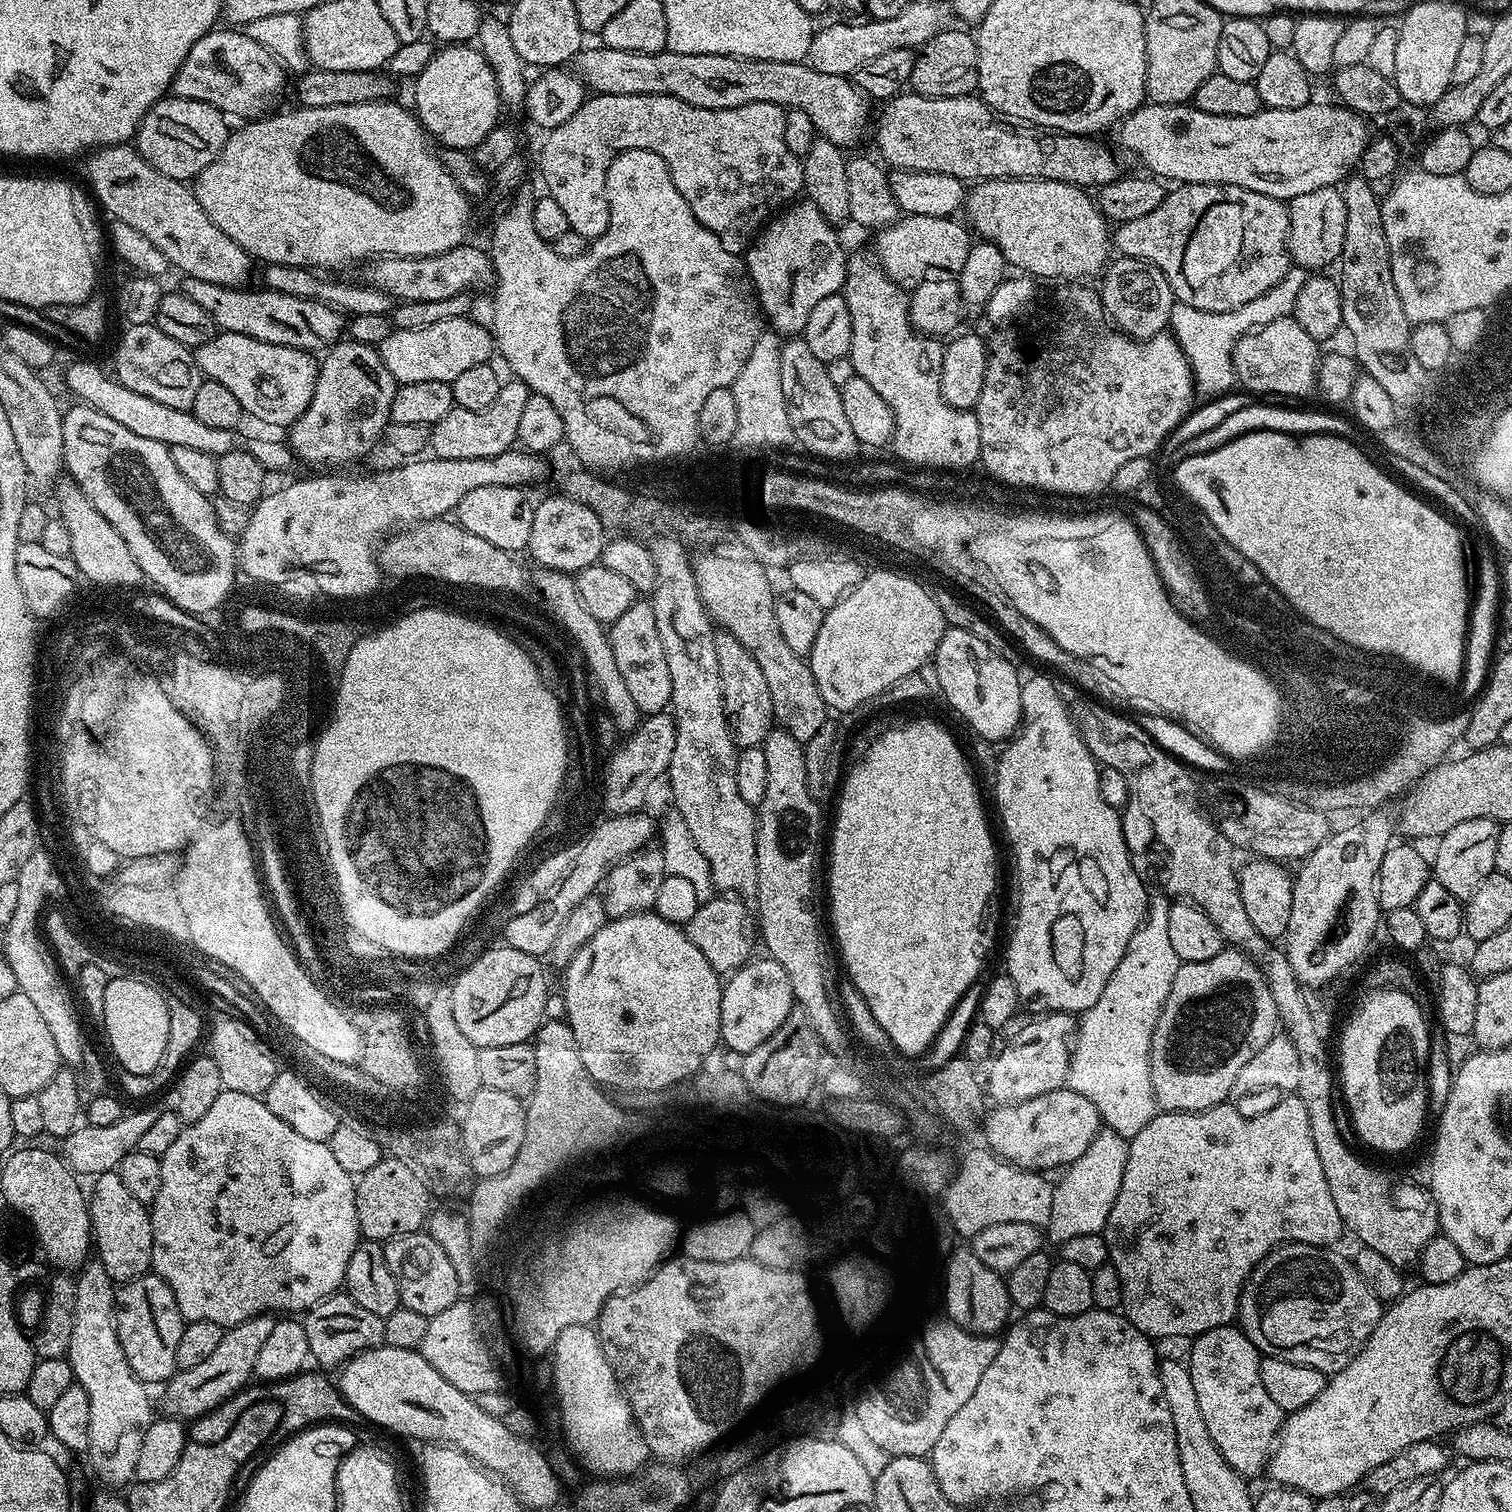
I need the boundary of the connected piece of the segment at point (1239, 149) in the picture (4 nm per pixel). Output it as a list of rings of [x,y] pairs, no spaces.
[[[1145,102],[1120,121],[1116,140],[1132,156],[1145,164],[1153,177],[1181,184],[1233,184],[1275,200],[1290,202],[1298,194],[1339,185],[1359,165],[1370,133],[1369,121],[1339,103],[1313,102],[1298,110],[1274,110],[1261,107],[1249,116],[1206,114],[1188,104],[1153,104]]]

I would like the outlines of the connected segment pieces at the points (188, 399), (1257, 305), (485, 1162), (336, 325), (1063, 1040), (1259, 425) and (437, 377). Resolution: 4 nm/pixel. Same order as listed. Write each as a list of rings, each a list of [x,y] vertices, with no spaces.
[[[155,323],[129,324],[123,330],[124,337],[116,348],[115,379],[137,394],[146,394],[146,398],[162,402],[162,406],[174,406],[174,410],[191,409],[202,379],[193,349],[182,342],[174,342],[170,334],[162,334]]]
[[[1299,266],[1289,267],[1288,273],[1276,286],[1270,286],[1266,294],[1258,294],[1258,298],[1250,302],[1242,302],[1242,306],[1234,306],[1234,310],[1225,312],[1207,312],[1194,306],[1173,303],[1172,313],[1168,319],[1171,335],[1182,346],[1186,358],[1192,367],[1192,378],[1197,393],[1204,396],[1220,396],[1228,392],[1232,384],[1237,383],[1236,370],[1232,361],[1232,351],[1245,332],[1266,326],[1283,316],[1292,316],[1296,311],[1298,293],[1308,280],[1309,269]]]
[[[506,1090],[480,1092],[468,1108],[468,1120],[464,1120],[464,1140],[468,1140],[468,1152],[476,1156],[477,1177],[503,1176],[512,1167],[514,1158],[522,1146],[524,1114],[526,1108],[521,1097]]]
[[[184,276],[182,282],[184,282],[182,285],[184,295],[189,296],[194,302],[198,302],[198,306],[202,306],[202,310],[206,310],[206,314],[210,314],[210,318],[214,318],[217,329],[222,332],[246,334],[258,342],[270,342],[278,346],[294,346],[305,350],[315,349],[314,346],[319,340],[324,343],[324,346],[331,345],[333,342],[339,341],[346,332],[345,317],[328,304],[322,303],[321,300],[307,300],[298,298],[294,294],[282,294],[271,290],[244,292],[248,290],[243,287],[223,288],[220,284],[202,282],[193,276]]]
[[[1050,1012],[1029,1019],[1026,1030],[1018,1030],[1018,1034],[1014,1034],[1005,1043],[1008,1045],[995,1055],[996,1068],[992,1068],[992,1088],[1000,1088],[1004,1096],[1012,1096],[1012,1100],[1022,1102],[1038,1094],[1046,1094],[1065,1087],[1069,1083],[1072,1071],[1070,1041],[1073,1036],[1074,1020],[1067,1012]]]
[[[1268,402],[1272,404],[1244,404],[1241,408],[1236,408],[1233,412],[1228,412],[1221,418],[1217,424],[1212,424],[1209,428],[1201,430],[1197,436],[1192,436],[1189,440],[1184,440],[1176,449],[1173,450],[1173,461],[1179,462],[1190,458],[1191,456],[1197,456],[1198,454],[1206,454],[1210,450],[1218,450],[1222,446],[1226,446],[1231,440],[1237,440],[1242,438],[1246,434],[1251,432],[1291,432],[1293,434],[1327,434],[1330,436],[1342,436],[1345,438],[1351,437],[1353,434],[1352,426],[1354,427],[1351,419],[1343,420],[1340,416],[1335,416],[1332,412],[1303,412],[1300,408],[1279,408],[1279,403]]]
[[[468,316],[446,318],[418,330],[389,331],[385,340],[378,345],[379,354],[386,369],[397,385],[410,382],[446,382],[451,384],[458,374],[470,370],[470,366],[489,363],[494,356],[494,337],[487,327]]]

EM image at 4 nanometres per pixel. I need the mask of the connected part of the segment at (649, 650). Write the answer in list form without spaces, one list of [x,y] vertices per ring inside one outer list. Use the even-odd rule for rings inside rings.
[[[637,602],[615,620],[607,629],[610,650],[614,650],[614,662],[618,662],[618,671],[622,682],[634,697],[634,706],[642,714],[665,711],[672,703],[672,683],[670,669],[666,667],[666,650],[662,650],[662,638],[658,634],[658,622],[654,618],[651,603]]]

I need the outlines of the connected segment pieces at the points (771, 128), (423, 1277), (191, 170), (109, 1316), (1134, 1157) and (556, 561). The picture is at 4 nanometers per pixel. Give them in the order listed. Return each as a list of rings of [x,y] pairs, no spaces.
[[[592,94],[585,99],[581,108],[574,110],[574,114],[570,118],[566,118],[566,122],[562,122],[562,126],[551,129],[545,135],[548,137],[545,138],[544,145],[540,148],[540,176],[544,179],[545,186],[548,187],[545,188],[547,195],[552,196],[554,202],[558,202],[558,207],[562,210],[562,214],[566,214],[566,222],[569,229],[582,234],[591,242],[598,239],[608,225],[608,167],[610,166],[610,162],[620,152],[625,152],[631,148],[645,148],[654,154],[658,154],[666,162],[666,166],[672,172],[674,186],[682,194],[682,198],[686,198],[690,210],[694,210],[694,214],[698,218],[698,222],[702,222],[702,226],[706,226],[711,230],[722,242],[722,246],[726,246],[726,250],[737,254],[744,254],[748,251],[748,247],[752,244],[754,237],[761,231],[765,221],[777,210],[783,209],[789,202],[795,201],[801,195],[804,187],[801,157],[790,154],[789,148],[786,147],[784,114],[785,109],[778,107],[777,104],[767,104],[766,102],[754,102],[753,104],[738,106],[737,108],[727,108],[726,110],[706,110],[698,106],[690,106],[673,96]]]
[[[426,1230],[395,1236],[383,1241],[386,1266],[390,1266],[390,1274],[394,1274],[394,1282],[398,1282],[398,1298],[403,1307],[415,1310],[426,1318],[442,1314],[455,1304],[462,1296],[462,1285],[450,1258],[446,1258],[442,1246],[434,1242],[434,1238]]]
[[[169,94],[142,118],[134,137],[134,147],[146,162],[150,162],[150,166],[154,166],[154,170],[175,180],[192,182],[199,172],[214,162],[214,158],[220,156],[230,135],[227,122],[225,113],[219,108]]]
[[[92,1258],[79,1269],[76,1281],[76,1298],[74,1300],[74,1330],[70,1334],[70,1346],[66,1357],[72,1368],[75,1383],[86,1390],[90,1398],[90,1442],[86,1459],[92,1463],[101,1485],[112,1490],[120,1490],[133,1483],[138,1466],[138,1450],[142,1450],[142,1438],[146,1438],[146,1430],[152,1425],[154,1413],[148,1401],[149,1389],[137,1378],[126,1362],[126,1354],[122,1354],[122,1346],[116,1333],[116,1293],[110,1274],[106,1274],[106,1266],[102,1266],[99,1258]]]
[[[1295,1094],[1285,1095],[1277,1100],[1280,1101],[1273,1108],[1252,1117],[1240,1116],[1239,1110],[1231,1108],[1231,1103],[1228,1102],[1216,1104],[1204,1112],[1161,1111],[1128,1140],[1128,1157],[1122,1186],[1118,1190],[1118,1198],[1110,1210],[1102,1235],[1108,1247],[1108,1259],[1118,1270],[1118,1278],[1122,1278],[1123,1311],[1128,1321],[1150,1338],[1157,1341],[1168,1340],[1171,1336],[1195,1338],[1215,1328],[1229,1327],[1240,1311],[1240,1289],[1244,1287],[1244,1281],[1272,1249],[1279,1248],[1282,1244],[1309,1244],[1315,1248],[1328,1248],[1335,1245],[1332,1243],[1339,1238],[1340,1232],[1345,1231],[1344,1223],[1340,1221],[1340,1215],[1334,1206],[1334,1198],[1330,1198],[1330,1186],[1326,1186],[1326,1174],[1322,1174],[1322,1162],[1318,1162],[1314,1138],[1310,1138],[1310,1114],[1306,1114],[1306,1106],[1302,1106]]]
[[[548,496],[534,507],[534,526],[530,526],[527,551],[532,552],[539,567],[554,572],[575,574],[597,563],[604,553],[606,529],[594,510],[570,496]]]

